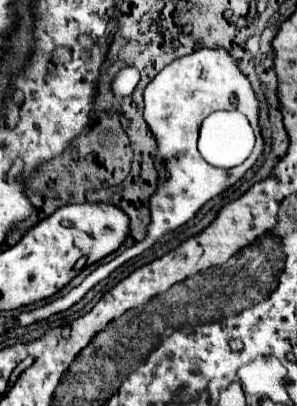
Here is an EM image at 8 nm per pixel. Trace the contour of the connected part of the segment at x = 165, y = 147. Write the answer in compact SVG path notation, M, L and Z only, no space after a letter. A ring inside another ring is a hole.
M198 49L186 57L176 59L174 63L166 65L144 89L144 121L150 127L154 139L156 139L156 161L164 161L166 171L168 171L168 179L164 183L164 187L158 187L158 191L150 197L150 227L146 229L146 239L134 243L132 247L128 247L124 253L120 253L118 257L114 257L110 263L104 263L100 267L96 267L78 287L74 287L70 293L66 293L64 297L46 303L34 311L22 312L18 317L18 323L22 327L32 325L36 321L44 321L50 315L62 313L66 309L70 309L74 303L78 303L96 283L100 283L102 279L106 279L116 267L120 267L122 263L126 263L128 259L140 255L142 251L150 249L164 233L178 229L180 225L184 225L186 221L190 221L198 209L208 203L212 197L220 195L224 189L228 189L230 185L234 185L258 159L258 155L262 153L264 141L260 135L260 127L258 127L258 101L256 95L252 91L250 81L240 73L236 61L224 51L224 49ZM220 109L236 109L242 115L248 117L248 121L252 123L252 129L256 133L256 145L252 155L238 167L232 169L218 169L208 165L202 155L196 149L196 141L198 141L198 131L202 121Z

